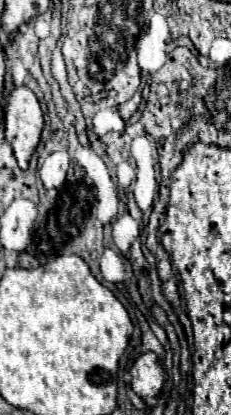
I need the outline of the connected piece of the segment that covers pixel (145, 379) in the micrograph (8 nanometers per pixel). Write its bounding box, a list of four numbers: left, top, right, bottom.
[130,353,164,399]

